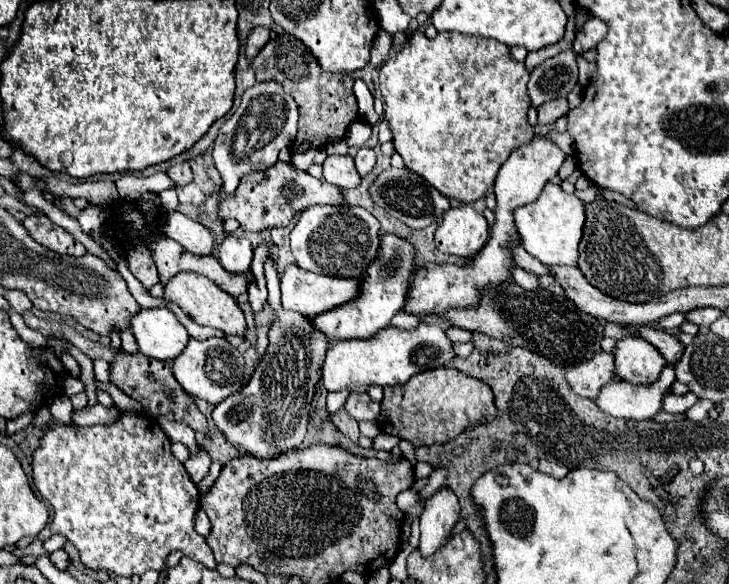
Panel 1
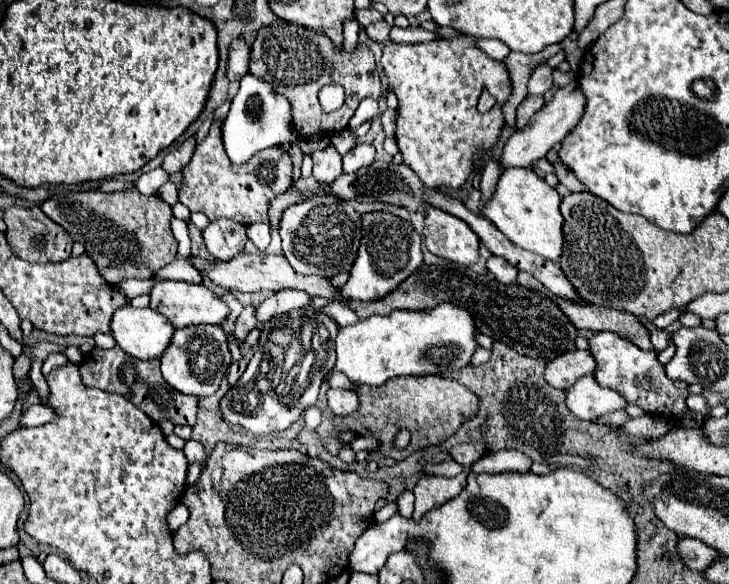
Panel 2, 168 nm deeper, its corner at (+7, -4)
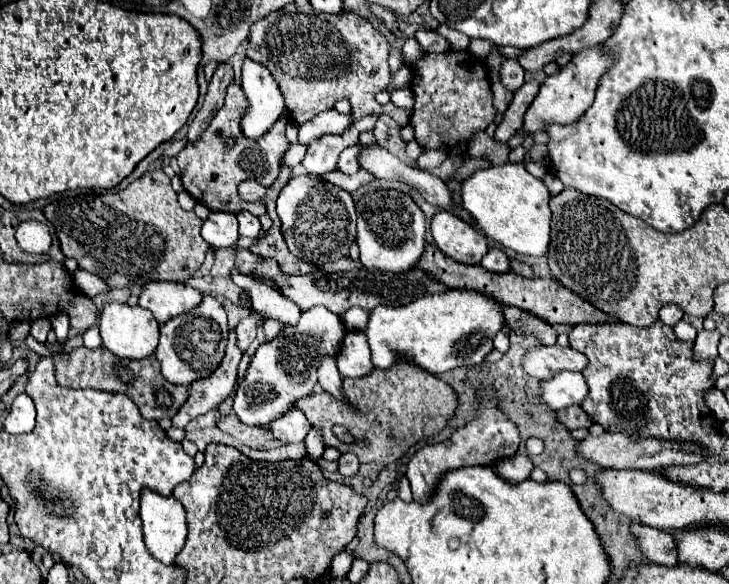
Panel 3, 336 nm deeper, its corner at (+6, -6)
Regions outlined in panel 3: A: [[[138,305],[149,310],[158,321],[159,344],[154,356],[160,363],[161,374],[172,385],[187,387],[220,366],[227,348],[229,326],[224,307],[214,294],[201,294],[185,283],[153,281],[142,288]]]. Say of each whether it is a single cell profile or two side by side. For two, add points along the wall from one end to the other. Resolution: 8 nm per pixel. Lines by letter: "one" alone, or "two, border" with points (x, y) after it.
A: two, border (202, 294), (199, 303), (194, 308), (170, 317), (159, 325)

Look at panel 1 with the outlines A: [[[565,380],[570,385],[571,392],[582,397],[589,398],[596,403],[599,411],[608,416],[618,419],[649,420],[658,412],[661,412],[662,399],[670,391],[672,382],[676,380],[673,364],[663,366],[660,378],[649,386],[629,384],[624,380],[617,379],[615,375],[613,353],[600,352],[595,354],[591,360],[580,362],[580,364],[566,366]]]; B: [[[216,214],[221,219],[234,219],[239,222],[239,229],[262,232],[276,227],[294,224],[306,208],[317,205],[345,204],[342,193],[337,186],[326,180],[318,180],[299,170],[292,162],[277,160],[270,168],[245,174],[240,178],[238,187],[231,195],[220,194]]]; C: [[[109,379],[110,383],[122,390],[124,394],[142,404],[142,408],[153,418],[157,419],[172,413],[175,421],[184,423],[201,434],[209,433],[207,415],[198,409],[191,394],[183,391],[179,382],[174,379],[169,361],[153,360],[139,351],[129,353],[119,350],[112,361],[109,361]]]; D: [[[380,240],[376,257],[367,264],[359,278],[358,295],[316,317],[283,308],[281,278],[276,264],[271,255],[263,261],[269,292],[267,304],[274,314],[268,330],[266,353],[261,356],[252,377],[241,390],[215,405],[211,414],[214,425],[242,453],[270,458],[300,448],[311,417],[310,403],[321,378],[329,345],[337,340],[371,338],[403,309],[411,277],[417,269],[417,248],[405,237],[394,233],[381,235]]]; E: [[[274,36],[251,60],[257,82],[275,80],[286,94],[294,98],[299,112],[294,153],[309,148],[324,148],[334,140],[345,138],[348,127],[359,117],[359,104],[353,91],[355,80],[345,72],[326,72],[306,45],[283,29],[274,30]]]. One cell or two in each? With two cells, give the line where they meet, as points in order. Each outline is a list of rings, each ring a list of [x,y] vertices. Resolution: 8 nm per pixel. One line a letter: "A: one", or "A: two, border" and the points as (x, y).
A: two, border (616, 379), (611, 379), (605, 383), (598, 390), (593, 400)
B: one
C: one
D: two, border (313, 317), (312, 323), (331, 343)
E: one

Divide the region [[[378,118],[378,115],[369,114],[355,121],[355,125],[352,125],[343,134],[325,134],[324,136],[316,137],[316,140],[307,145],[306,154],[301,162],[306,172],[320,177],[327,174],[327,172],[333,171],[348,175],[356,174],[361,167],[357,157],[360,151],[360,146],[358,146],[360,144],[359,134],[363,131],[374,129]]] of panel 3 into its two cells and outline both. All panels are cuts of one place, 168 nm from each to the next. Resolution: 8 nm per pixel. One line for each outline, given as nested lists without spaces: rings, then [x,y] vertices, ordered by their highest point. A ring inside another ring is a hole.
[[[369,114],[355,121],[343,134],[325,134],[307,145],[302,166],[308,174],[323,176],[327,172],[336,171],[336,163],[342,150],[360,144],[359,134],[374,129],[379,116]]]
[[[354,145],[348,149],[342,150],[340,157],[336,163],[336,171],[341,174],[356,174],[360,169],[360,163],[357,155],[359,155],[360,146]]]

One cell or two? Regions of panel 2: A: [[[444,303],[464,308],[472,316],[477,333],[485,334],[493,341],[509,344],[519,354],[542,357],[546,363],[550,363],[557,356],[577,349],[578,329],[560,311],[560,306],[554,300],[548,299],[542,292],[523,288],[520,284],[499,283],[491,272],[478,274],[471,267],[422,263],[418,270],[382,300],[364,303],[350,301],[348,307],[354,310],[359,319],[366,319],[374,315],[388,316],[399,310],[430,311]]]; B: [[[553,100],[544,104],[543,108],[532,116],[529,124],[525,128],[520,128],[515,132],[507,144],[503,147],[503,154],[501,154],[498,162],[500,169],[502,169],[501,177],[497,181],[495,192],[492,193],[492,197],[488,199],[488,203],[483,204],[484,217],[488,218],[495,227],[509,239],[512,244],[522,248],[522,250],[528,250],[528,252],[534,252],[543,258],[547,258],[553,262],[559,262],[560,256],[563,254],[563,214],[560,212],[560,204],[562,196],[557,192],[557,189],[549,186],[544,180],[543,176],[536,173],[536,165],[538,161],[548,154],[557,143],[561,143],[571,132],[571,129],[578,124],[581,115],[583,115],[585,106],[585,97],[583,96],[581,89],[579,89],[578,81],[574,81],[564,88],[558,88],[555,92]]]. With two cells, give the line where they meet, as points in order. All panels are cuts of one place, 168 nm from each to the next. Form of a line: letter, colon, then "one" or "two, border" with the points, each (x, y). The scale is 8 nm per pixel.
A: one
B: two, border (534, 170), (521, 167), (507, 167), (502, 171)

